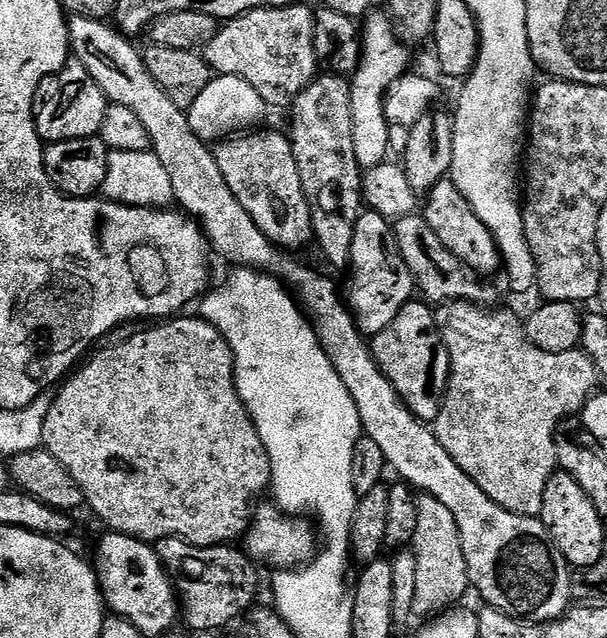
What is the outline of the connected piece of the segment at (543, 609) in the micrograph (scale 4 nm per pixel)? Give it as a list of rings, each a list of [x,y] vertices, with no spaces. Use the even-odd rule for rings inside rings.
[[[73,17],[68,24],[71,53],[75,61],[82,63],[90,72],[90,76],[94,76],[94,80],[108,97],[109,103],[130,108],[130,112],[134,112],[134,116],[138,116],[138,120],[146,124],[146,132],[152,141],[152,150],[158,156],[158,160],[162,160],[162,168],[166,168],[170,176],[172,197],[178,203],[179,209],[199,222],[200,229],[208,238],[209,247],[215,253],[217,250],[226,261],[233,262],[231,264],[233,267],[259,270],[272,275],[273,278],[279,278],[288,287],[300,309],[307,314],[309,322],[316,329],[318,340],[322,344],[322,352],[326,352],[326,360],[334,364],[334,372],[338,372],[338,380],[346,384],[346,392],[350,392],[350,400],[354,400],[354,408],[358,408],[363,437],[374,440],[374,444],[378,444],[387,469],[391,473],[393,470],[399,481],[406,482],[417,491],[438,500],[454,515],[462,552],[466,558],[469,583],[486,601],[484,603],[491,609],[500,610],[504,614],[521,620],[550,622],[560,618],[572,602],[572,572],[569,572],[571,570],[569,563],[558,552],[543,522],[539,518],[507,512],[501,505],[490,500],[482,488],[474,484],[474,480],[470,480],[470,476],[466,476],[462,468],[458,468],[458,464],[454,464],[450,452],[446,452],[446,448],[438,444],[435,429],[429,423],[421,422],[414,416],[414,412],[410,412],[410,408],[406,408],[394,384],[390,384],[382,368],[378,368],[372,355],[369,339],[358,328],[356,317],[352,315],[347,301],[342,297],[342,290],[340,294],[339,288],[336,287],[335,280],[327,278],[322,271],[315,270],[314,267],[307,266],[304,262],[299,262],[292,255],[295,253],[277,246],[262,233],[258,224],[254,224],[254,220],[250,220],[250,212],[246,212],[246,208],[238,204],[238,196],[230,192],[230,184],[226,184],[226,176],[222,176],[222,168],[218,168],[215,153],[205,142],[198,140],[198,136],[194,136],[188,123],[187,113],[180,110],[178,104],[174,104],[174,100],[170,100],[170,96],[166,96],[166,92],[162,92],[160,85],[150,76],[141,51],[135,50],[128,43],[131,41],[121,34],[119,29],[107,25],[109,23],[104,20]]]

